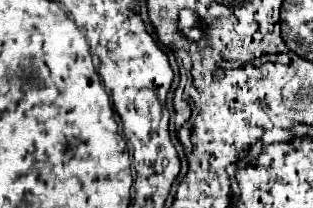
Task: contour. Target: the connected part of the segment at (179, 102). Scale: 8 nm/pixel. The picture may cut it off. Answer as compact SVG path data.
M184 73L184 75L181 76L179 86L174 92L173 109L174 120L177 129L179 129L184 123L186 123L191 116L191 110L182 97L184 92L184 85L186 85L187 80L188 77Z

